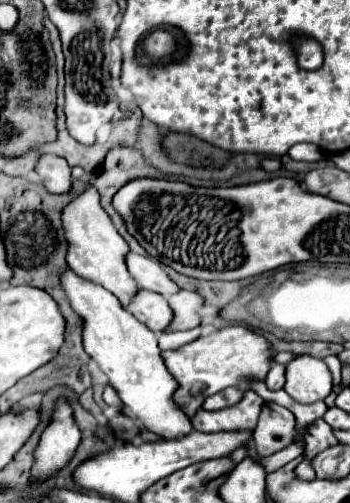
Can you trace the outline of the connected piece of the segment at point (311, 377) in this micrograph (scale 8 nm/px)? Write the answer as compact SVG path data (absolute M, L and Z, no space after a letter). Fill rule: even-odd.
M297 356L289 362L285 378L285 392L303 404L325 400L333 388L333 378L325 362L311 356Z

